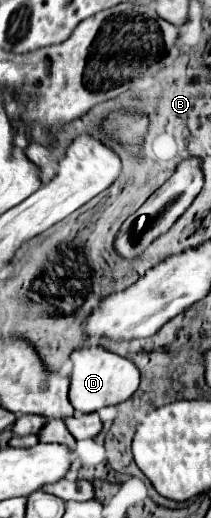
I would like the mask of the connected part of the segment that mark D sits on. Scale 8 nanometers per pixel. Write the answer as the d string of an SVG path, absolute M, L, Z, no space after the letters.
M100 346L80 348L80 350L72 352L72 362L74 362L74 370L72 370L72 378L70 378L72 380L70 402L76 408L76 412L88 414L88 412L96 412L104 406L120 404L120 402L128 400L140 386L138 366L132 360L122 358L114 352L108 352Z

